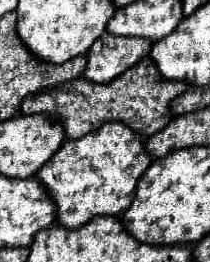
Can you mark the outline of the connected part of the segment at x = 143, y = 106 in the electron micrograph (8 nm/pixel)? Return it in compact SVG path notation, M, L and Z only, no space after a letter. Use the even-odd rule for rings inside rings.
M145 57L133 69L125 71L121 77L113 79L107 85L77 77L77 79L59 83L55 87L47 87L45 91L27 95L23 99L21 113L31 115L31 113L47 111L47 113L59 117L61 123L65 125L67 139L79 139L109 121L121 121L127 127L141 133L143 137L151 137L153 133L157 133L169 125L169 121L173 119L173 113L169 111L169 103L177 95L181 95L187 87L189 85L185 81L165 79L159 73L153 59Z

